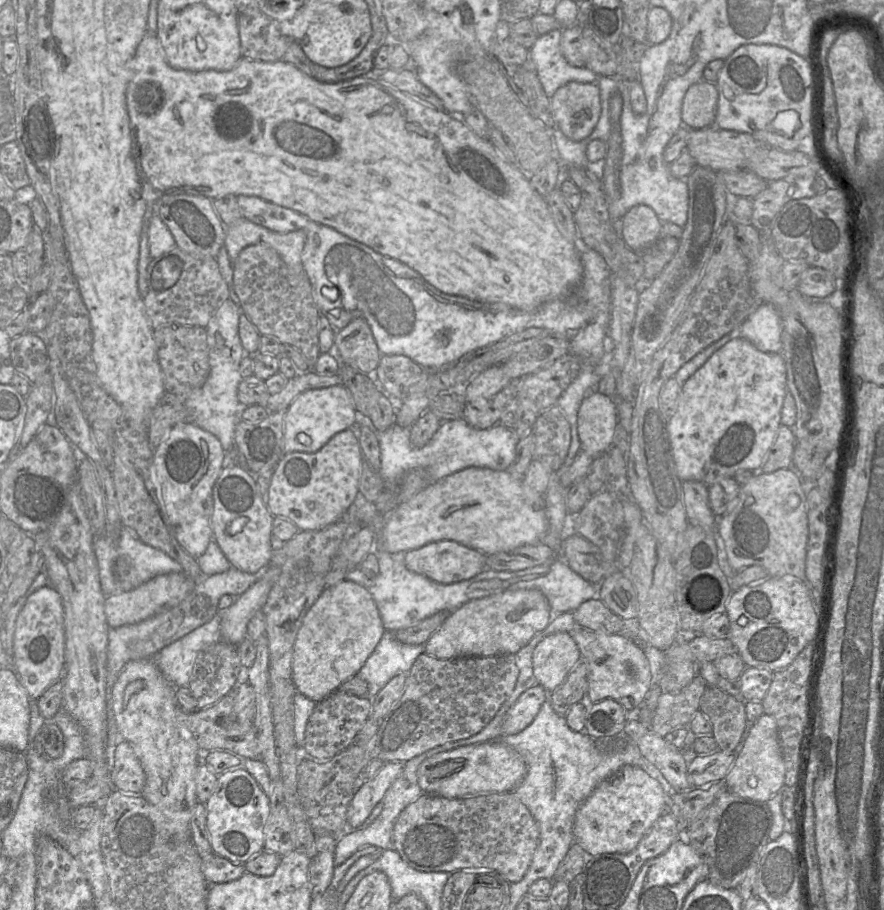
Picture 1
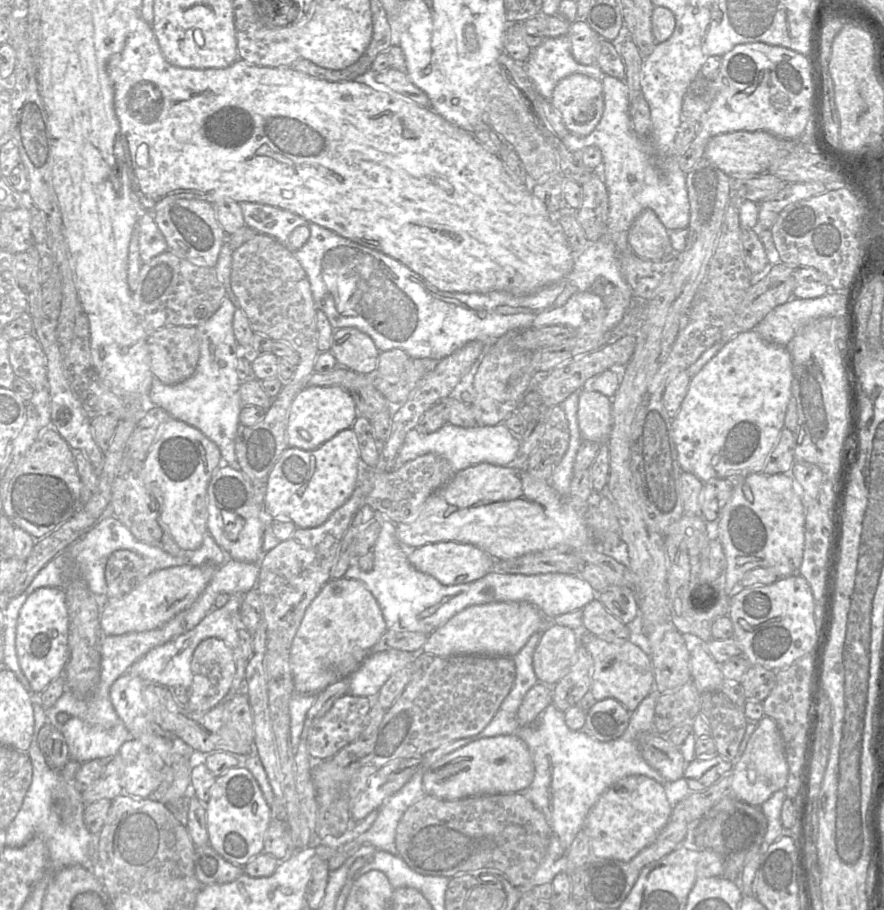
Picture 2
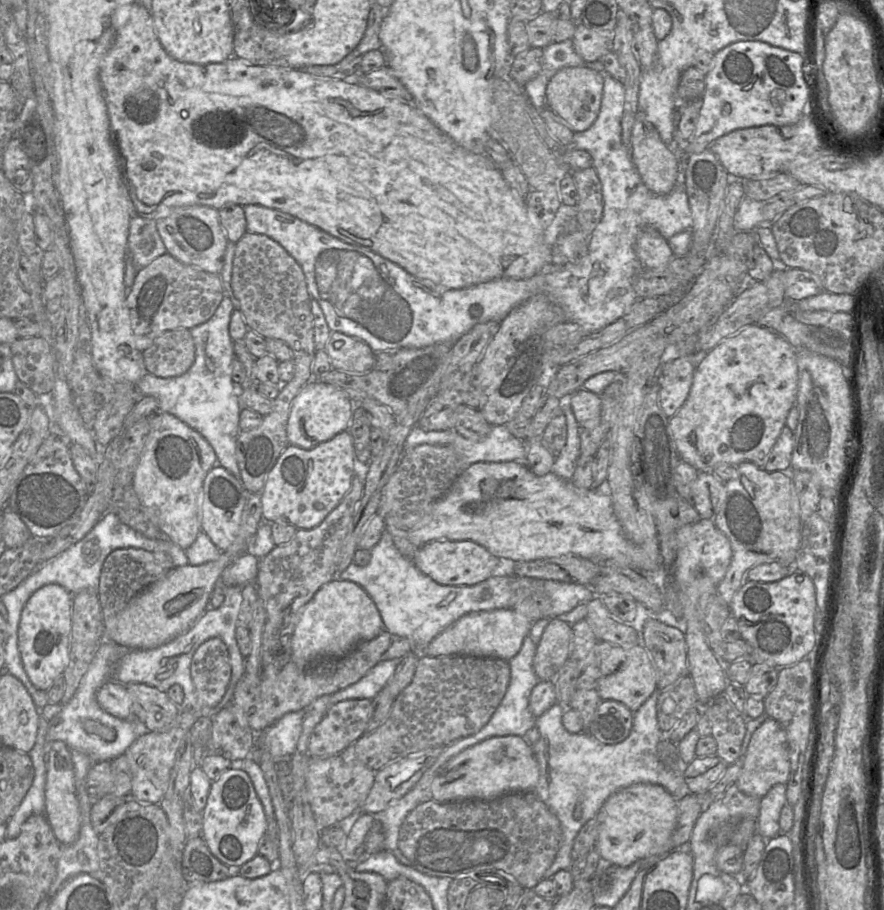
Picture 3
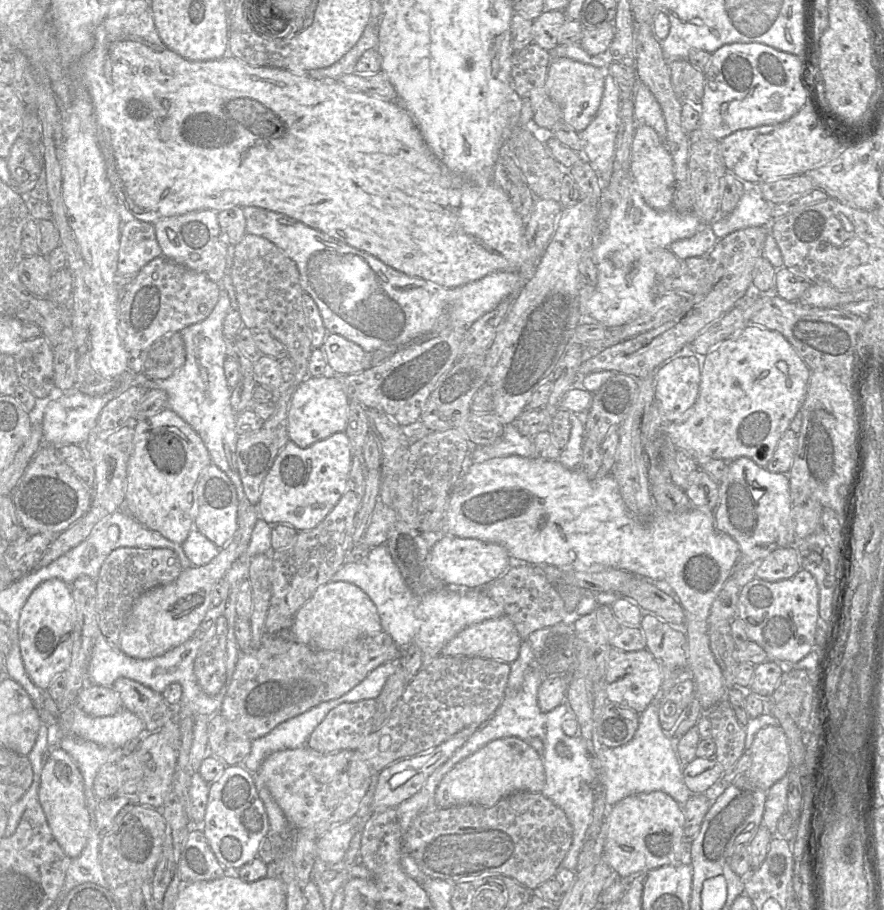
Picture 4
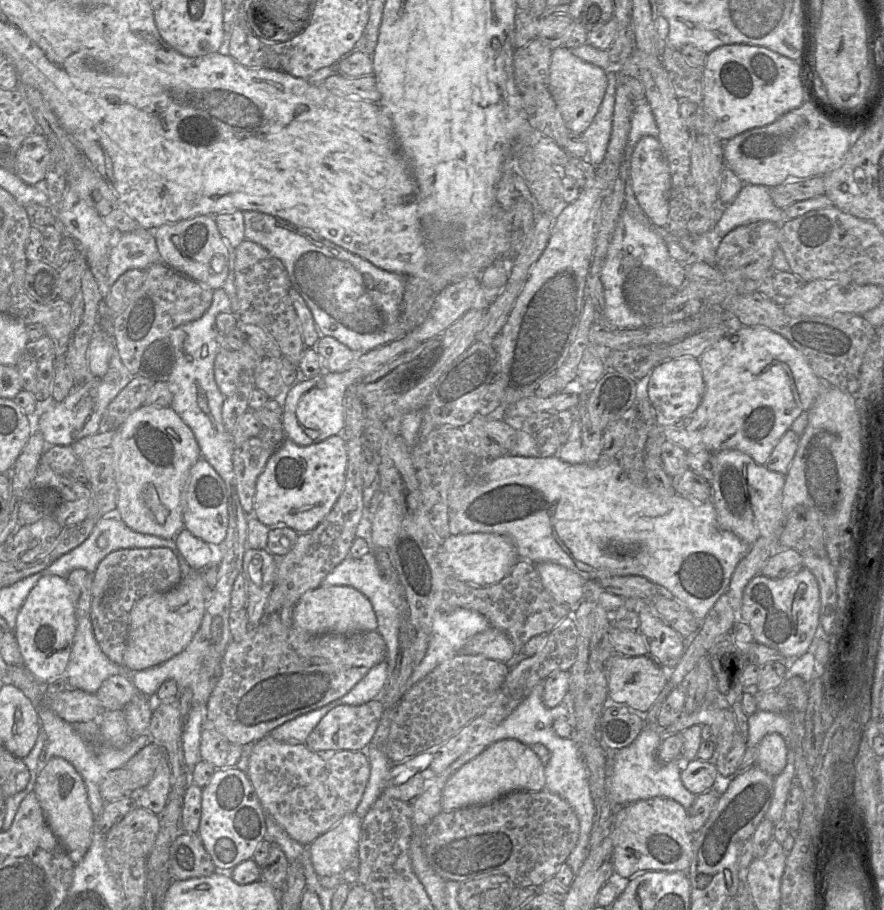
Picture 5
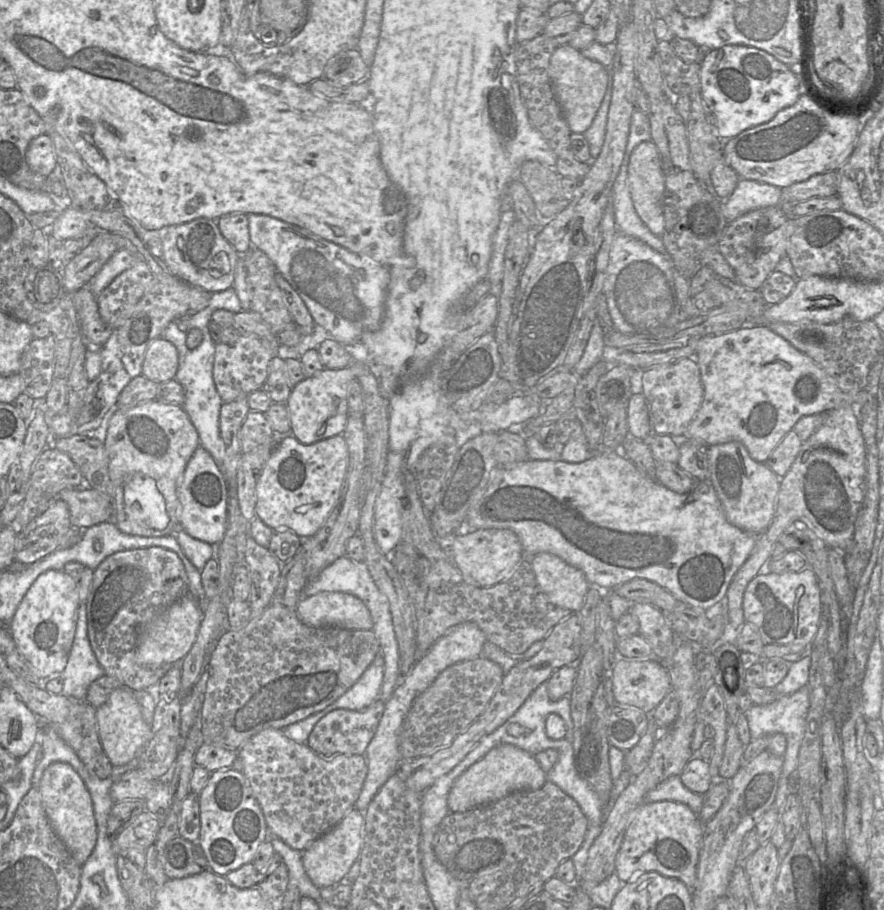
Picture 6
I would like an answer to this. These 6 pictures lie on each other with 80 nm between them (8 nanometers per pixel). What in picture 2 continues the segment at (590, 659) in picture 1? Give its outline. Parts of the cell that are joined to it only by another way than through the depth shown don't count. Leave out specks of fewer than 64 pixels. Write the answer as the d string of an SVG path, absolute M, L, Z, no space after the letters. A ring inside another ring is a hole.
M590 633L579 635L580 643L593 660L590 692L596 701L613 698L629 712L654 690L654 673L651 657L629 640L603 640Z

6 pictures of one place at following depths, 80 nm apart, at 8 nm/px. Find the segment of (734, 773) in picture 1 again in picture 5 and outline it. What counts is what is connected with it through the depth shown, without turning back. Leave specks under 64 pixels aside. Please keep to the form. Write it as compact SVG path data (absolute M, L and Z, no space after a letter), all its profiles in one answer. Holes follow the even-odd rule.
M778 733L765 735L757 745L755 764L774 778L785 768L788 745Z

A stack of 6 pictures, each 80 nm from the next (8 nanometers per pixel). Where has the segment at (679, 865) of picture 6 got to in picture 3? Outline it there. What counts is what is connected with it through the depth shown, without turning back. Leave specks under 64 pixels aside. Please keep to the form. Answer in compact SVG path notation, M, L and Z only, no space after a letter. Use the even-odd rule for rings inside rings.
M637 783L614 792L598 814L598 837L595 842L603 864L628 867L651 856L665 856L673 851L672 834L677 824L677 801L662 786Z

